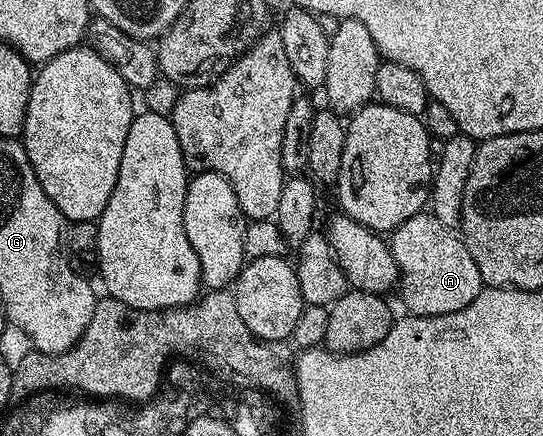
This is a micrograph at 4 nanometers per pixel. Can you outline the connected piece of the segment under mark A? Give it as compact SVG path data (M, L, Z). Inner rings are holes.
M423 212L404 220L404 224L397 226L389 235L390 251L398 265L400 275L400 290L402 286L402 302L409 313L414 316L440 316L441 314L455 314L460 308L468 308L472 300L476 300L478 293L484 288L480 268L476 268L476 260L468 252L462 242L461 233L457 229L440 224L436 216Z

